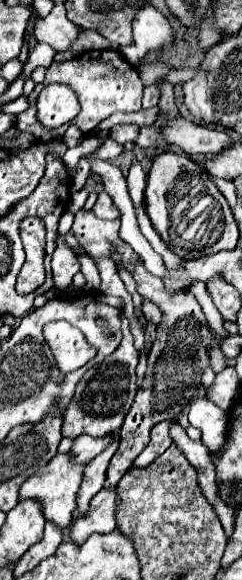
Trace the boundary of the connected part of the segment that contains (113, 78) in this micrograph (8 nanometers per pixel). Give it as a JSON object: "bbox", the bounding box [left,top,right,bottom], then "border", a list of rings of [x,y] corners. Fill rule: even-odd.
{"bbox":[17,49,143,141],"border":[[[103,49],[103,51],[87,51],[81,53],[79,57],[65,61],[65,63],[51,63],[51,67],[47,69],[47,77],[43,83],[39,83],[39,89],[45,87],[45,83],[69,83],[69,87],[75,91],[81,111],[79,115],[71,121],[49,131],[45,129],[41,123],[37,123],[37,113],[33,111],[25,111],[21,115],[17,115],[17,127],[21,131],[29,131],[33,133],[37,139],[49,141],[51,137],[61,137],[69,128],[69,125],[77,125],[85,135],[89,135],[99,121],[103,121],[105,117],[109,117],[115,111],[123,111],[123,113],[133,113],[133,111],[141,111],[141,93],[143,93],[143,83],[135,71],[133,65],[129,65],[115,49]]]}

